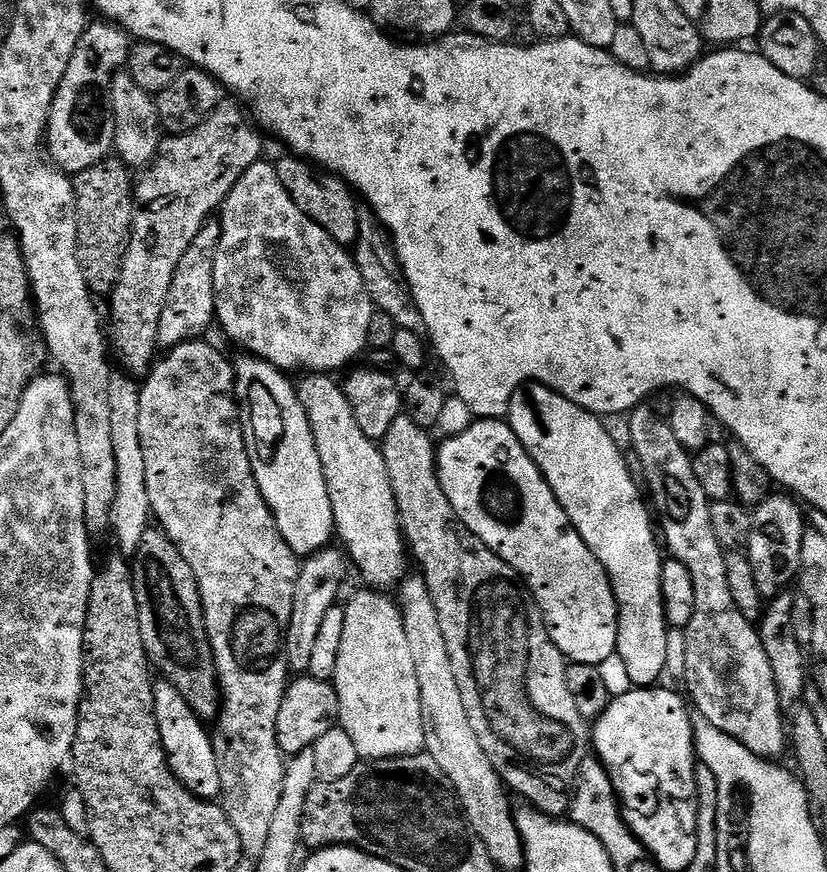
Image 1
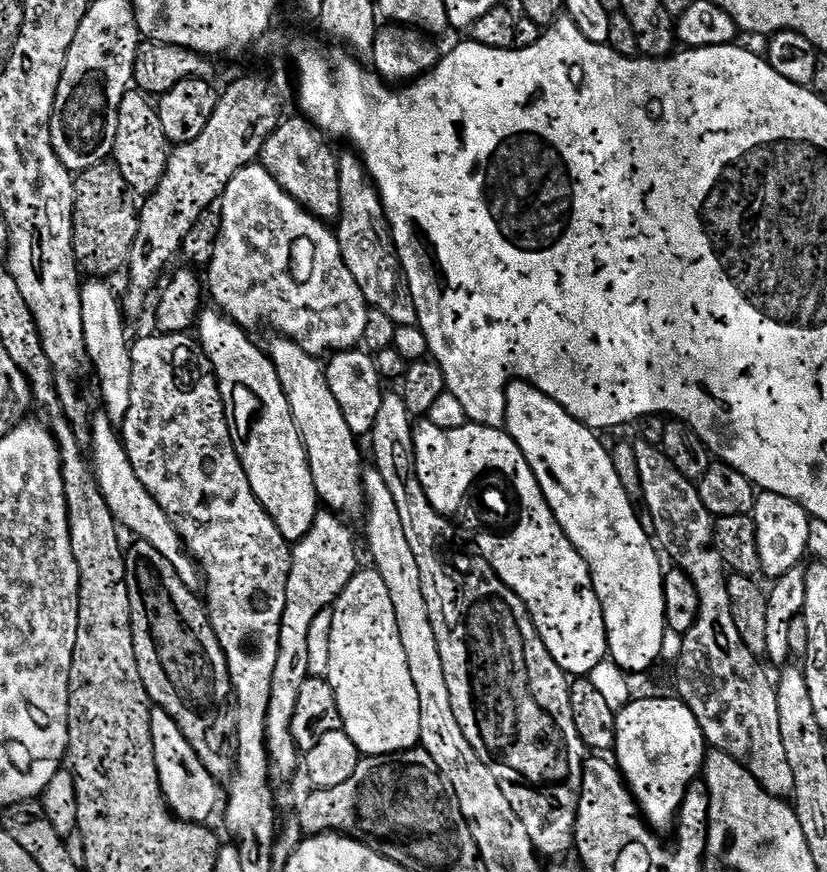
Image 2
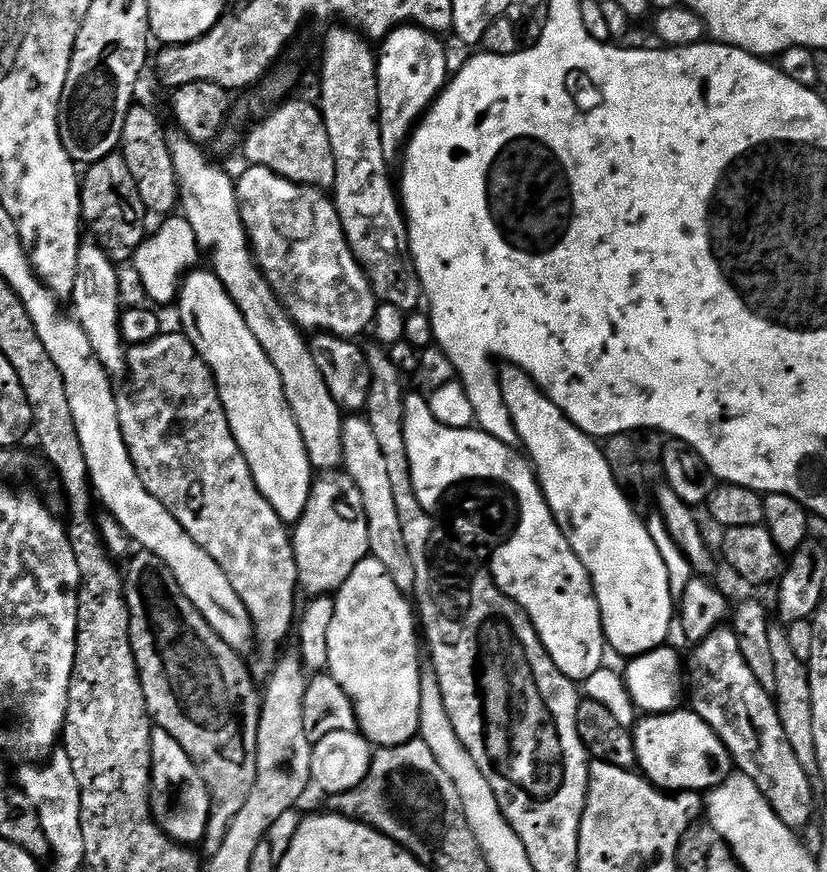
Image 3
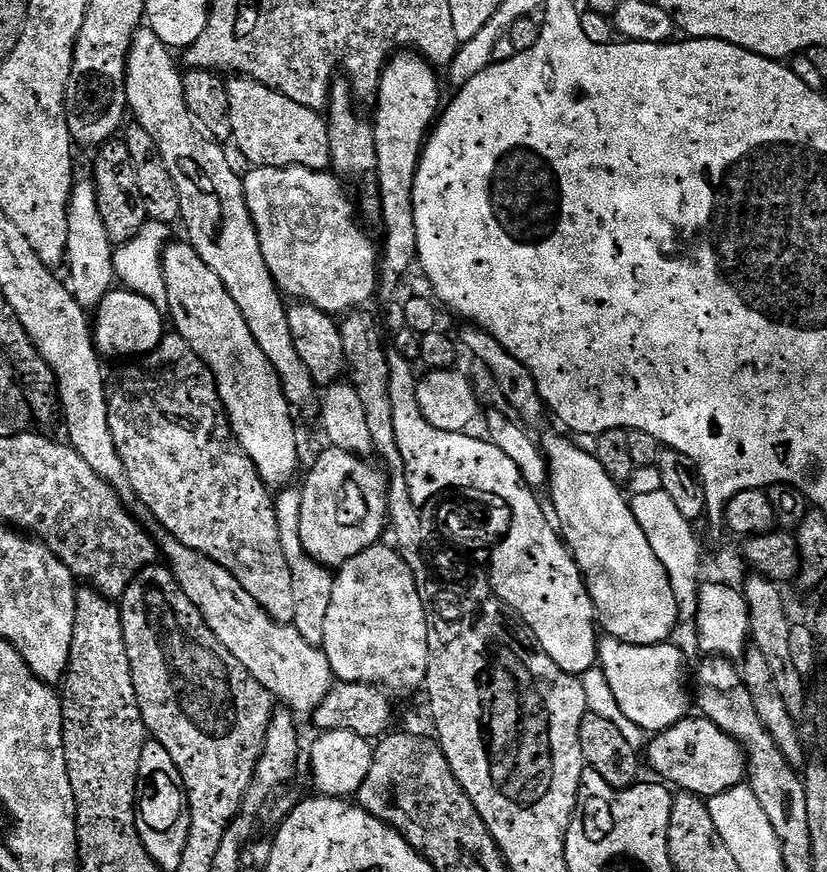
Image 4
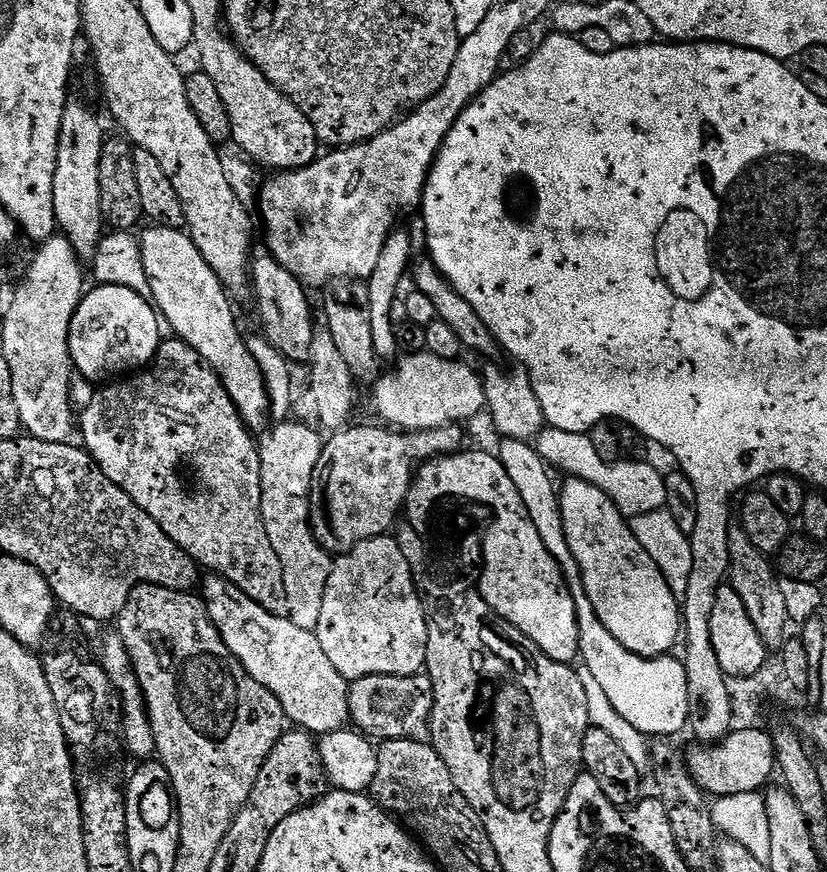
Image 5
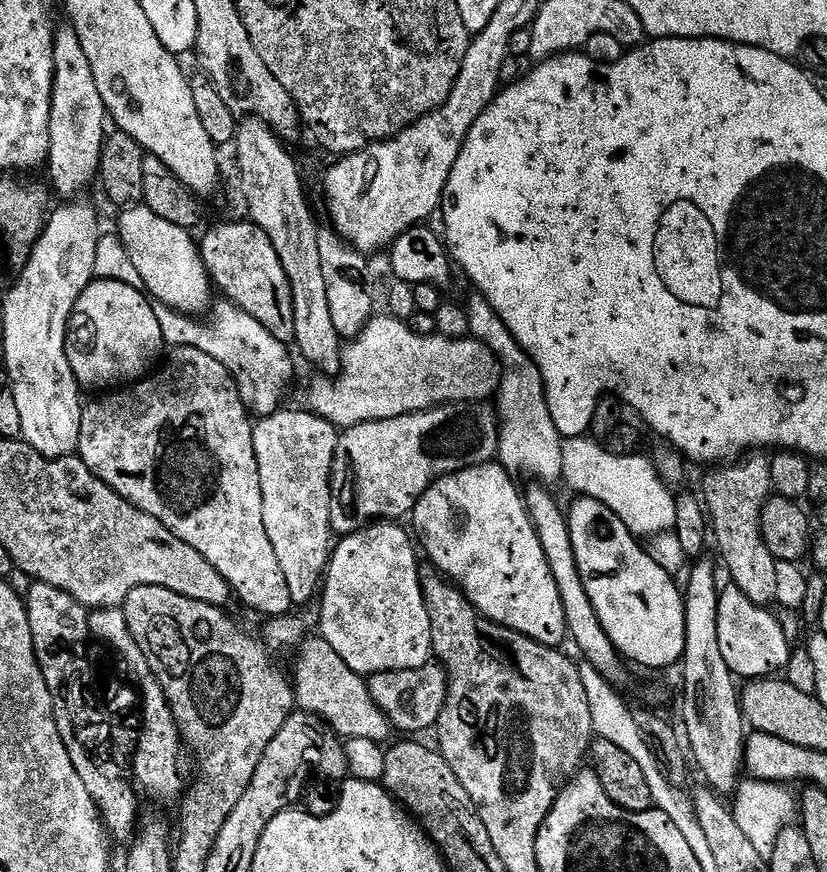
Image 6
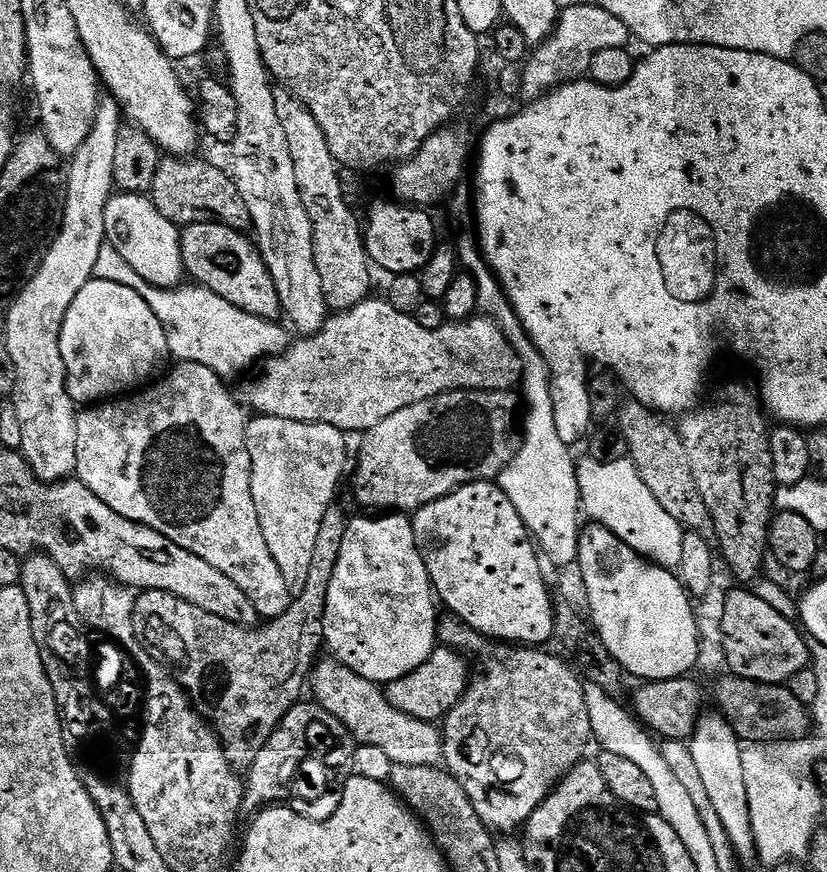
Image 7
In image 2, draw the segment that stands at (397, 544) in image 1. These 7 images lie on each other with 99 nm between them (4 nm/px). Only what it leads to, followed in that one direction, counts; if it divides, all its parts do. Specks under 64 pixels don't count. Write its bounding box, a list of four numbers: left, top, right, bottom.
[266,334,366,518]

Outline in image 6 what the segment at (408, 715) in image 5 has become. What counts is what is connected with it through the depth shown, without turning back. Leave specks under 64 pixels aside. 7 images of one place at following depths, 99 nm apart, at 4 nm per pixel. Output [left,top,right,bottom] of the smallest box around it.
[367,662,448,734]

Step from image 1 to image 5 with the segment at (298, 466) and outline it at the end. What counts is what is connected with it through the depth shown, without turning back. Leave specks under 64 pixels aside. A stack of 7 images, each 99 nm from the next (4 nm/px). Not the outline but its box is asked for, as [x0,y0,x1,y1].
[138,226,270,433]

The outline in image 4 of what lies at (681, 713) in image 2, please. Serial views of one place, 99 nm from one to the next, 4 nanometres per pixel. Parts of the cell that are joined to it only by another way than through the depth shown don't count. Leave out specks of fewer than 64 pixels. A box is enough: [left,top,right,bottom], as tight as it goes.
[647,714,747,798]

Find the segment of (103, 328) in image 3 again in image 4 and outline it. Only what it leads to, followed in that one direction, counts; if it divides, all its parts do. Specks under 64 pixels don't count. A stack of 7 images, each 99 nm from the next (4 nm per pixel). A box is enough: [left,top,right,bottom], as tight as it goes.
[66,179,117,310]

